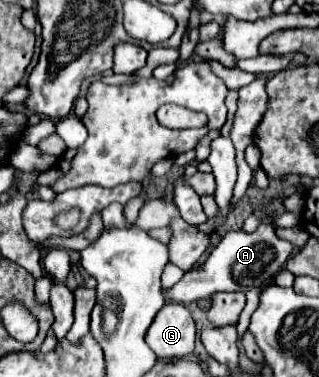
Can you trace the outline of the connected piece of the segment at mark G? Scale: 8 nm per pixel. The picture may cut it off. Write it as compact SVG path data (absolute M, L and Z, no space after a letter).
M164 304L146 332L146 344L158 358L180 358L194 350L196 326L184 304Z

